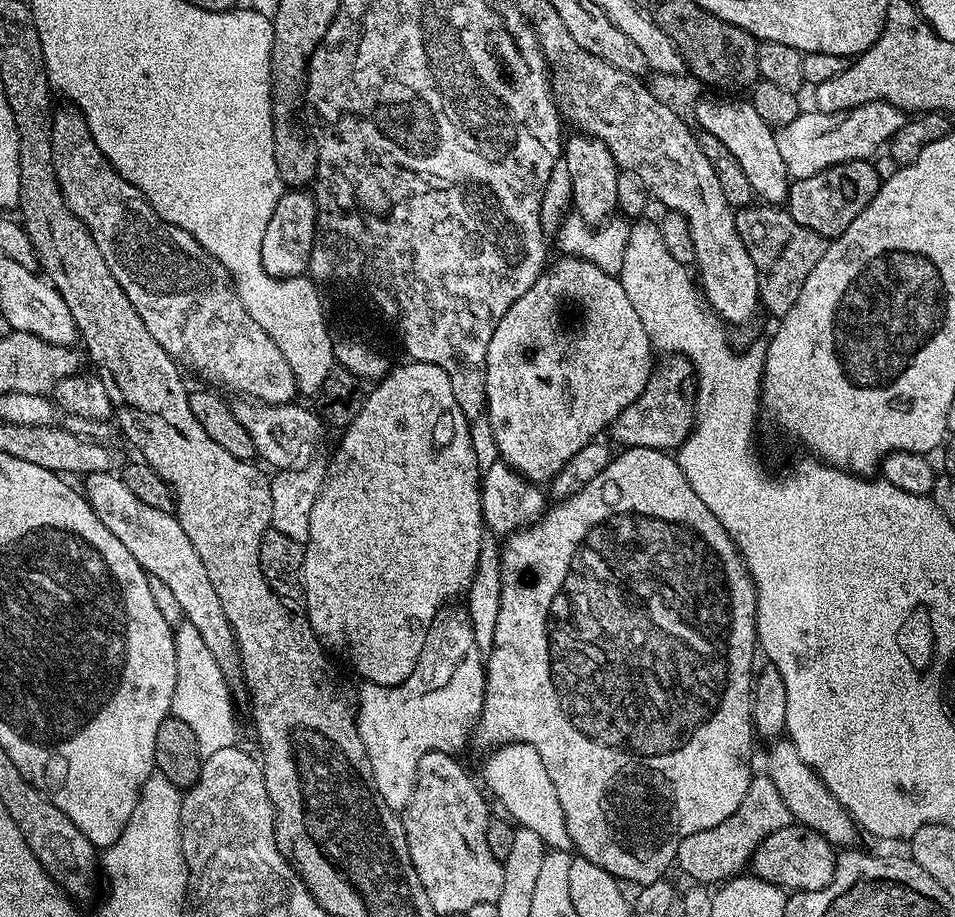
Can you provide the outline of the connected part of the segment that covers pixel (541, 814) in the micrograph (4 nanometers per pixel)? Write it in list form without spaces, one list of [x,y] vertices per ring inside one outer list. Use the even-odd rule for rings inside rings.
[[[512,743],[497,747],[484,766],[483,783],[487,791],[505,803],[512,820],[521,828],[533,830],[542,838],[547,849],[557,852],[572,852],[573,840],[566,828],[566,818],[558,790],[543,765],[538,750],[526,743]],[[491,791],[491,792],[490,792]]]

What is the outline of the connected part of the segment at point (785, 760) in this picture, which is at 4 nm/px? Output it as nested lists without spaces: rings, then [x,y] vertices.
[[[780,738],[773,744],[776,745],[768,752],[766,774],[774,782],[774,786],[778,786],[778,794],[782,794],[782,802],[786,802],[789,817],[795,823],[822,834],[833,846],[855,845],[852,843],[856,840],[856,832],[858,833],[857,825],[848,811],[840,805],[838,798],[834,798],[834,794],[830,794],[830,790],[820,781],[820,775],[806,766],[802,758],[798,758],[798,750],[794,750],[791,740]]]

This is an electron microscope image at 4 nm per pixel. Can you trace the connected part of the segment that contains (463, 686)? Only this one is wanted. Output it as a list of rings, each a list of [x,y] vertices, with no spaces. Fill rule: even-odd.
[[[452,607],[437,614],[410,678],[394,686],[364,682],[358,688],[356,725],[370,758],[376,789],[386,806],[397,810],[410,802],[418,758],[427,752],[460,754],[484,705],[486,658],[474,642],[467,611]]]

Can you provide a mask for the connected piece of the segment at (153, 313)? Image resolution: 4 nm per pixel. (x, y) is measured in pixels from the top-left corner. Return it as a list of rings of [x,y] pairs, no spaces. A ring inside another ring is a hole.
[[[71,107],[68,108],[62,109],[61,112],[59,109],[52,118],[52,165],[54,174],[58,178],[60,192],[73,214],[84,221],[94,242],[98,242],[98,250],[102,250],[102,258],[106,258],[106,266],[110,266],[110,274],[114,274],[114,278],[118,278],[118,286],[122,286],[122,290],[126,290],[126,298],[130,298],[134,310],[138,310],[138,318],[142,318],[142,322],[146,322],[146,330],[150,330],[150,334],[154,334],[154,342],[158,342],[158,346],[162,346],[162,350],[169,352],[172,359],[177,362],[183,361],[185,352],[194,367],[201,368],[208,376],[213,376],[222,387],[229,388],[232,392],[241,392],[239,394],[241,397],[251,398],[261,404],[293,403],[298,396],[294,382],[294,370],[290,370],[290,365],[287,364],[286,357],[282,355],[282,350],[278,350],[278,346],[274,346],[274,338],[270,338],[270,334],[266,334],[266,330],[262,330],[262,326],[258,326],[258,322],[254,322],[254,318],[250,318],[249,305],[245,304],[240,295],[236,293],[236,284],[232,281],[232,276],[226,270],[226,266],[222,266],[222,262],[218,262],[212,257],[193,236],[186,234],[186,230],[161,218],[156,209],[150,206],[150,202],[146,202],[146,198],[140,191],[130,182],[126,182],[126,178],[122,178],[122,174],[118,174],[112,167],[112,163],[104,157],[102,150],[98,150],[96,140],[90,134],[83,116]]]

